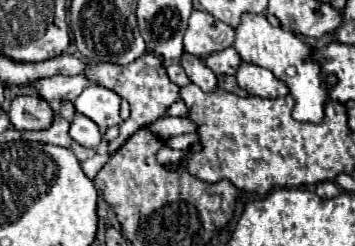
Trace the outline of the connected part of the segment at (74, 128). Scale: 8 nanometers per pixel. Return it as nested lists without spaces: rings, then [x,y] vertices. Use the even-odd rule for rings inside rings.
[[[82,114],[74,116],[74,120],[70,124],[70,136],[86,148],[96,148],[102,142],[100,128],[90,118],[86,118]]]

